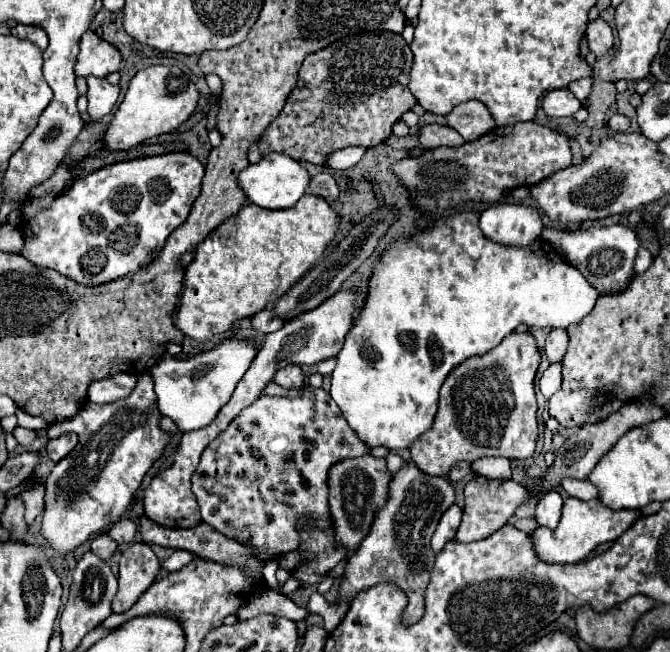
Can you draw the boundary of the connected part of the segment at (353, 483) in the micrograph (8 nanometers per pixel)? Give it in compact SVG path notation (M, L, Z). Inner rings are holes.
M361 456L361 458L347 458L329 468L329 508L335 520L335 536L347 550L355 550L357 544L369 534L375 510L381 508L387 500L391 472L385 466L383 458Z

